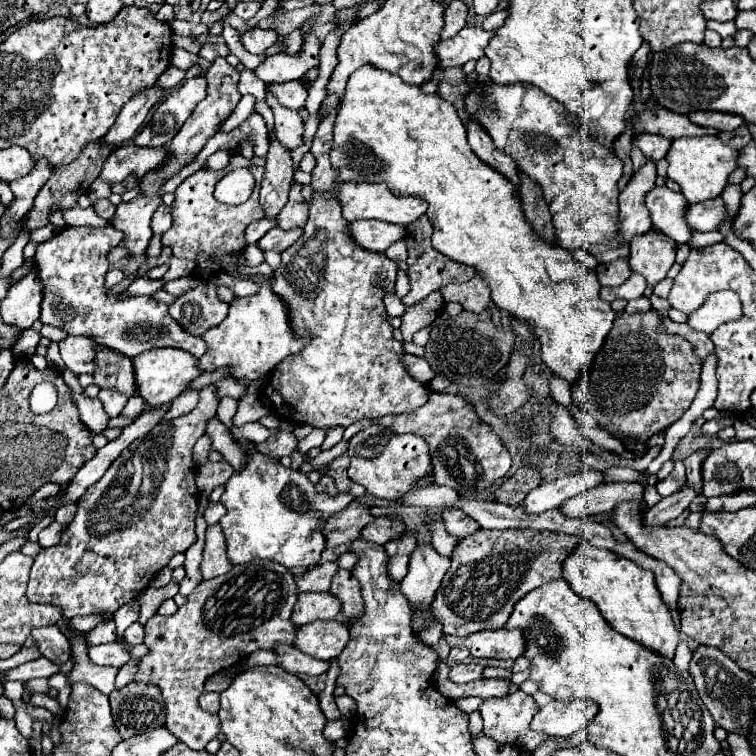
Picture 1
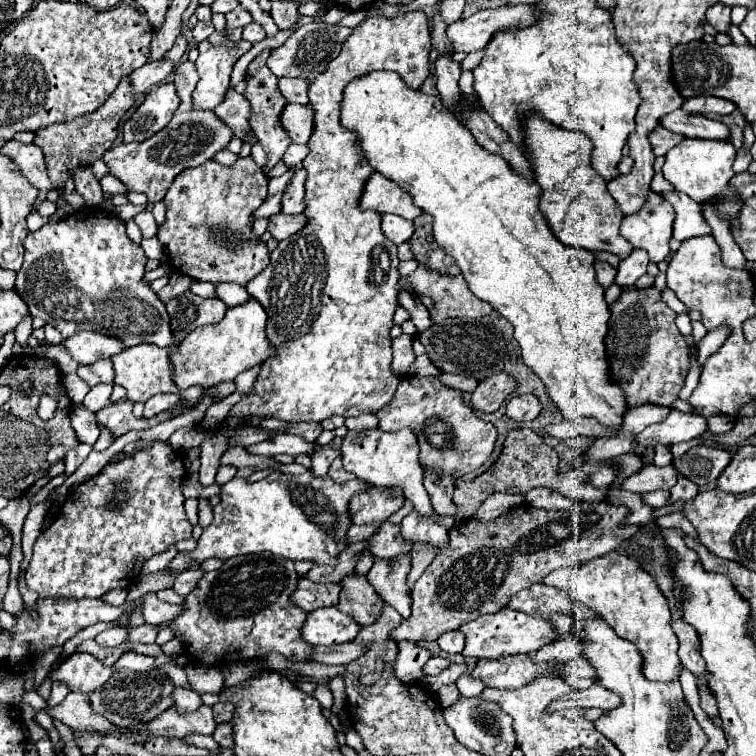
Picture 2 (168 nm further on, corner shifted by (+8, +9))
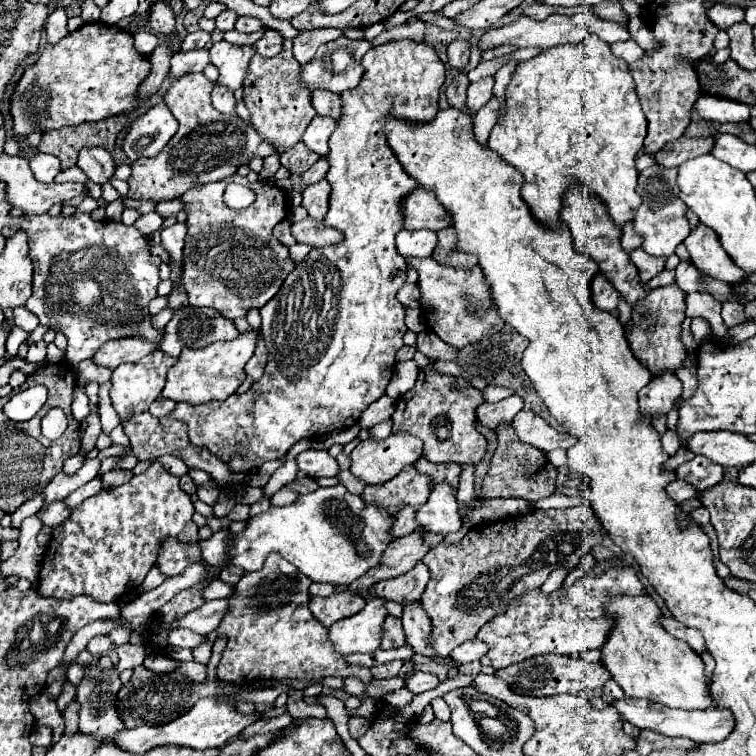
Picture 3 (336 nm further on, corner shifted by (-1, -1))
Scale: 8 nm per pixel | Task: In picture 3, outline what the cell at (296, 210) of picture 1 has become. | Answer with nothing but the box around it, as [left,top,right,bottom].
[303,180,331,220]

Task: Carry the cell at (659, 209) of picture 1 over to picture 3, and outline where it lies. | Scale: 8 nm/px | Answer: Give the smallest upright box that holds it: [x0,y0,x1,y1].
[685,224,743,284]

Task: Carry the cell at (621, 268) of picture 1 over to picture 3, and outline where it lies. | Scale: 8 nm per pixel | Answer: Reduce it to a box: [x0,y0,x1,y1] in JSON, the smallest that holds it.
[591,272,619,312]

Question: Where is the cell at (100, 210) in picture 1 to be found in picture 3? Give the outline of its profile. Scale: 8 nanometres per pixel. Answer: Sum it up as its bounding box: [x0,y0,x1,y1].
[77,148,115,184]

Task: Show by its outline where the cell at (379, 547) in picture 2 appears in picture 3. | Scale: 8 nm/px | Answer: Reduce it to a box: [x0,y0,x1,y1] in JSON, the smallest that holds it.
[375,564,429,606]

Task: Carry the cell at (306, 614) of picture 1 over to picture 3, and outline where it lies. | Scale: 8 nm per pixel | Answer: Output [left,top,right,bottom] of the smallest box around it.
[309,590,365,626]

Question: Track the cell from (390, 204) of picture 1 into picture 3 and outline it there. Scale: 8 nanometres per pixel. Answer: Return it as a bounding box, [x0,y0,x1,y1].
[403,188,453,230]

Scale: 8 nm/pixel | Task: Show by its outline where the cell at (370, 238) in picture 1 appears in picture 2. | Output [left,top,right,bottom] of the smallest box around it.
[382,214,414,244]

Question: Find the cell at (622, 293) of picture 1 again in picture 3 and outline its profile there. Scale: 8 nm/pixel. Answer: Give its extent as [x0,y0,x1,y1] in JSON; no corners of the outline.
[631,248,667,284]

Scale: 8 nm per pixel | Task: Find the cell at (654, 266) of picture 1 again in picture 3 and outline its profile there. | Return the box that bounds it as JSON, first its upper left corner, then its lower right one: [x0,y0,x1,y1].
[633,164,689,256]

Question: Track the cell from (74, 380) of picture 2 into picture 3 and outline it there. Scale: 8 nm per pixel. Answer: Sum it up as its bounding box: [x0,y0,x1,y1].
[71,386,89,422]

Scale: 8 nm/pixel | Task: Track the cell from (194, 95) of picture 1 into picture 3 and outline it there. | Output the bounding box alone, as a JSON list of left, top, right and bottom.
[123,102,177,162]

